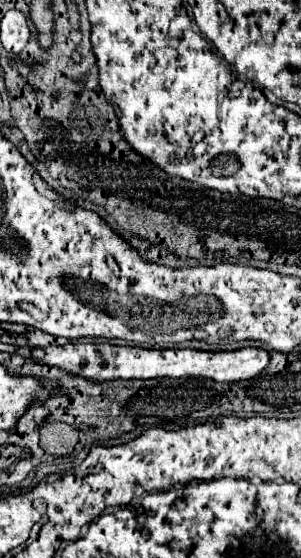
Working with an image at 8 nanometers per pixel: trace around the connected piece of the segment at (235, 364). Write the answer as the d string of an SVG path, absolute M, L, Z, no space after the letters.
M68 342L64 346L48 346L44 348L46 356L44 364L58 366L70 374L80 374L88 380L104 382L104 380L148 380L148 378L210 378L216 382L240 382L258 376L270 362L270 354L264 348L244 346L232 352L206 352L194 348L166 348L166 350L150 350L136 346L114 346L114 344L95 344L91 342Z

